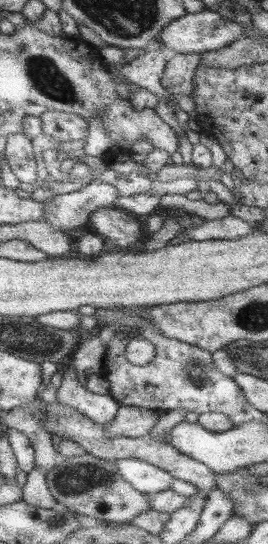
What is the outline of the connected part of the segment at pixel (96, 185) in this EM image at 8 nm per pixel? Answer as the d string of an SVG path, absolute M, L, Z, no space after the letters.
M94 179L91 183L77 191L68 191L66 194L59 194L56 197L52 197L50 201L42 202L45 204L45 216L43 216L42 221L48 221L58 230L68 232L85 224L91 218L93 210L102 208L103 206L112 207L118 197L118 189L108 184L108 180L99 181L98 179Z

